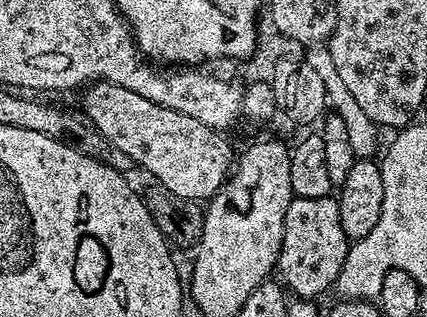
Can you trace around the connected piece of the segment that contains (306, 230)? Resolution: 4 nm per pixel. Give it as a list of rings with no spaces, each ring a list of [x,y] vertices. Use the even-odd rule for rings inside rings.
[[[332,195],[326,197],[293,197],[286,209],[278,275],[283,286],[293,296],[315,300],[324,290],[335,284],[348,256],[350,240],[342,229],[339,202]]]

